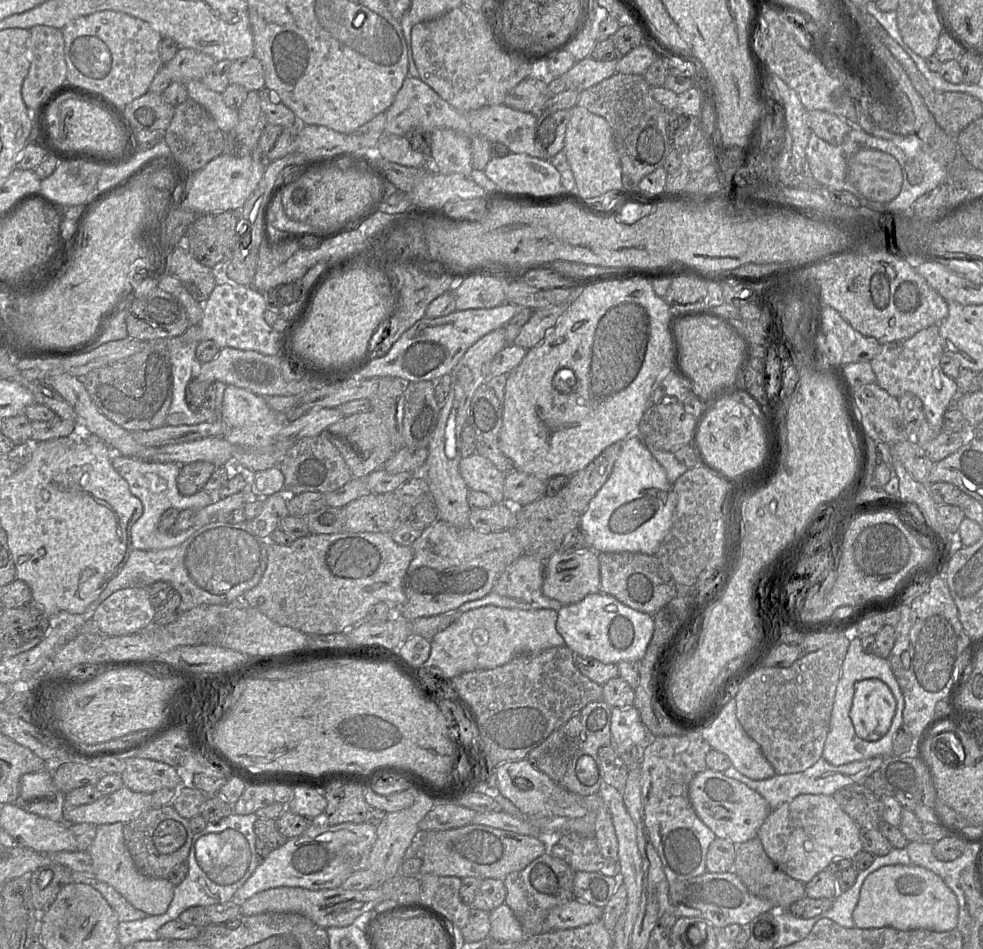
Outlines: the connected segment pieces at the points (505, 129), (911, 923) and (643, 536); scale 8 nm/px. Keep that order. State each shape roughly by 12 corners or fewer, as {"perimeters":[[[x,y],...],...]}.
{"perimeters":[[[407,77],[385,132],[452,129],[546,160],[538,117],[504,104],[462,112]],[[887,865],[864,881],[854,927],[946,932],[956,895],[932,871]],[[624,440],[579,529],[591,550],[655,555],[673,484]]]}

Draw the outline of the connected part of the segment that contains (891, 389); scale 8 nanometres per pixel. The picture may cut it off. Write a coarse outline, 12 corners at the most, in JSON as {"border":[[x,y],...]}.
{"border":[[938,325],[882,344],[875,383],[923,403],[938,431],[959,395],[940,366]]}

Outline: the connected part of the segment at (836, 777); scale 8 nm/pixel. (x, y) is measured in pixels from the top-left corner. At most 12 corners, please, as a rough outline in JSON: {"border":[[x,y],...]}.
{"border":[[821,757],[802,772],[752,780],[723,774],[761,794],[771,811],[801,794],[863,785],[883,757],[834,766]]}

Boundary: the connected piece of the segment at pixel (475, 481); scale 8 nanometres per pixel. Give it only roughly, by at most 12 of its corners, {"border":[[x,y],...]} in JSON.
{"border":[[475,452],[459,470],[470,490],[506,502],[506,474]]}

